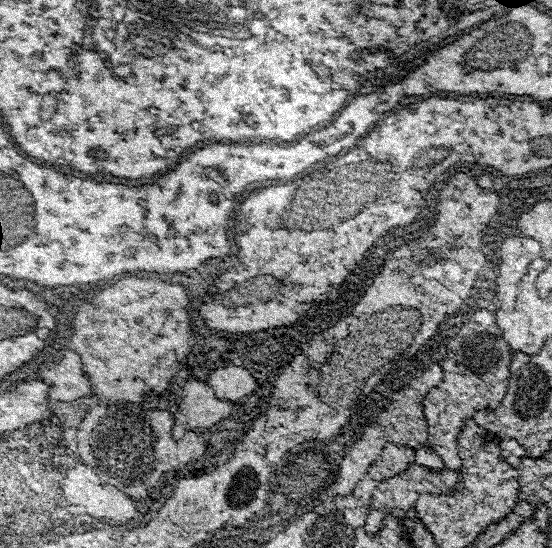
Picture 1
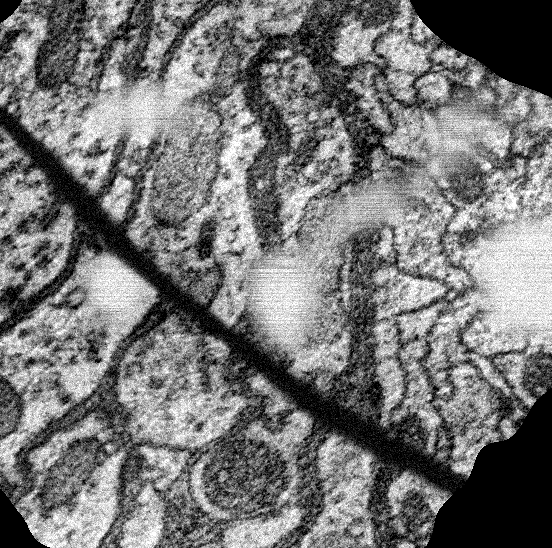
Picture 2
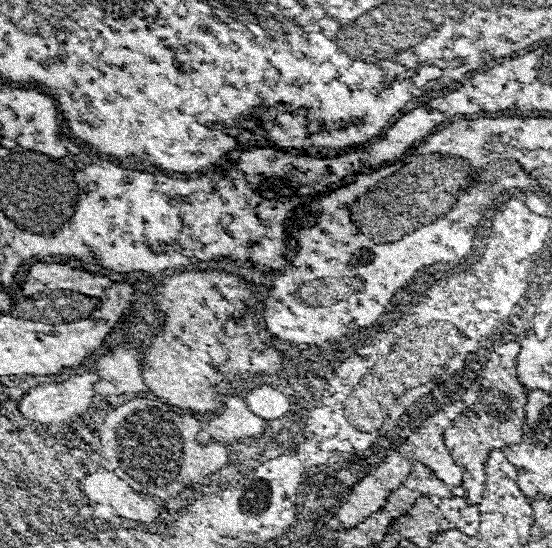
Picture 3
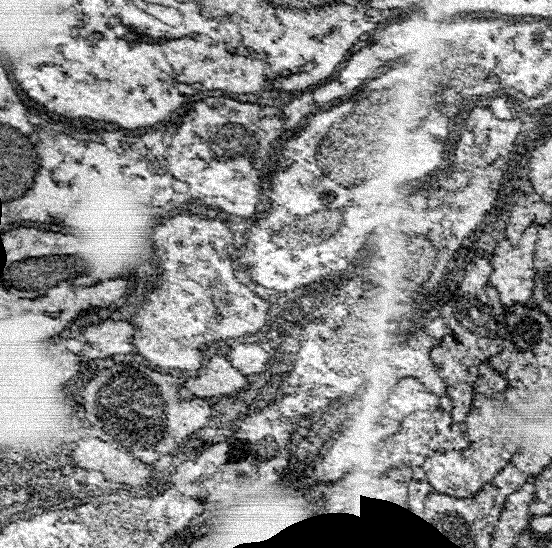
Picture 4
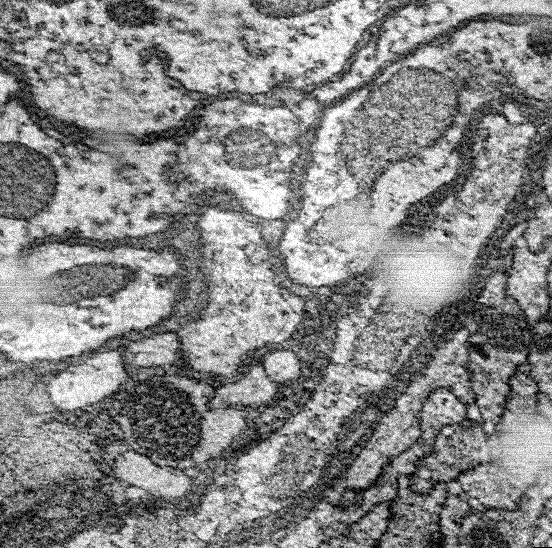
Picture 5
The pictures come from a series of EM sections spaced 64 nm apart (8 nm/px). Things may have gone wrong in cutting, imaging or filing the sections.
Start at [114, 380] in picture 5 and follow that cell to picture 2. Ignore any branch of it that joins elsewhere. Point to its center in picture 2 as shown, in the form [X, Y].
[140, 534]

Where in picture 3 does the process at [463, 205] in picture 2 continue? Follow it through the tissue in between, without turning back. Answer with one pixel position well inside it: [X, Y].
[548, 462]

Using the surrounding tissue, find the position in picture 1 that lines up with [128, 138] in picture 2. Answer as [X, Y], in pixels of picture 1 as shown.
[331, 127]

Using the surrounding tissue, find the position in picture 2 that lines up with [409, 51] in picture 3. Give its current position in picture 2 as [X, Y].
[88, 45]

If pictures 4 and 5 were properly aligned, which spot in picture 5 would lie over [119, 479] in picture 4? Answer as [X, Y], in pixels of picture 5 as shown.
[155, 490]

